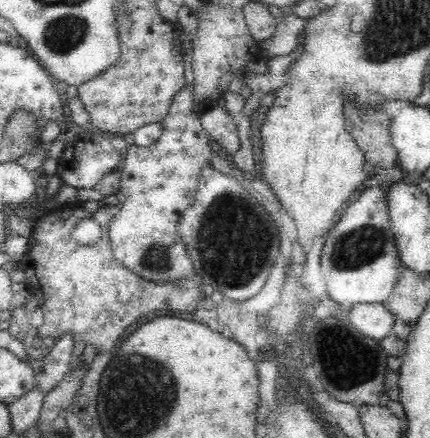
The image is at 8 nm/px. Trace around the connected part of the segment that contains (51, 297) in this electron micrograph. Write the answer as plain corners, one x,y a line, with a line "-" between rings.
52,211
52,213
48,213
48,215
43,214
35,221
33,232
28,237
30,240
30,251
28,251
26,258
30,259
30,270
32,271
32,277
36,284
36,289
38,289
40,295
42,295
42,304
40,304
39,307
43,311
44,323
38,328
39,332
37,335
40,338
51,342
57,338
61,338
62,335
67,334
68,332
72,332
72,341
74,341
74,343
83,341
86,345
92,344
92,346
96,348
96,355
98,355
106,353
106,351
112,351
114,345
118,343
118,339
122,337
122,333
124,333
132,323
136,323
138,319
142,319
146,313
152,313
159,309
160,311
164,311
164,309
166,309
166,311
172,309
172,311
192,311
192,313
194,313
196,309
202,306
202,302
205,301
204,294
201,292
202,289
198,287
195,280
188,279
188,281
174,281
174,283
159,283
158,281
146,281
145,279
142,279
139,275
130,271
126,266
121,265
114,257
109,244
109,236
106,233
102,233
102,236
100,237
100,245
96,245
96,247
92,249
92,255
90,255
90,253
78,253
80,247
76,247
76,243
74,243
74,239
71,237
74,220
72,220
72,227
48,227
48,223
50,223
50,225
58,225
58,223
60,223
60,221
58,221
58,213
60,213
60,211

